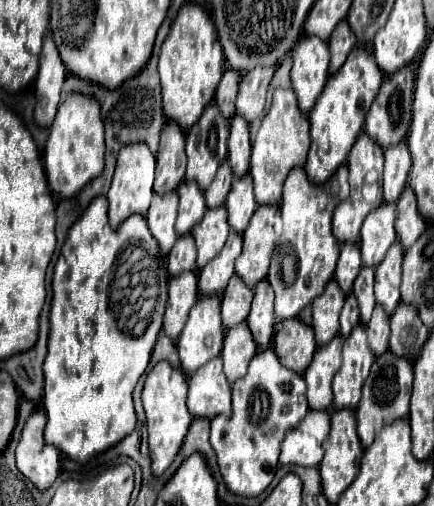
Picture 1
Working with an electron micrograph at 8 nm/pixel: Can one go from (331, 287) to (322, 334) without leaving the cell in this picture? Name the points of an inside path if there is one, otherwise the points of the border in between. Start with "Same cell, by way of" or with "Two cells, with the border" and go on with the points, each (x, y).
Same cell, by way of (319, 314)

